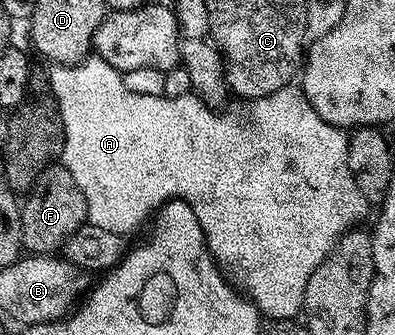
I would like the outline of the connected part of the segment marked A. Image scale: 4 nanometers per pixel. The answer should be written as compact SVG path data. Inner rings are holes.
M90 57L85 60L85 62L75 63L73 65L54 65L49 68L51 71L48 71L49 77L48 82L50 84L51 92L56 93L56 98L58 101L58 113L59 115L64 117L64 122L66 125L66 146L64 148L64 166L68 168L68 170L74 172L74 180L76 181L76 185L80 185L82 187L82 192L84 193L84 201L88 204L88 222L92 225L100 225L101 227L106 227L108 229L108 233L116 233L117 235L126 237L129 236L128 233L130 231L130 210L134 210L138 215L146 215L149 216L151 212L155 210L159 206L159 203L163 200L163 194L166 194L166 197L177 197L183 199L184 202L191 204L194 208L194 212L196 213L196 221L200 225L200 229L204 233L204 237L206 238L206 248L209 249L211 255L214 256L219 268L241 290L244 292L246 298L251 299L253 303L258 306L259 312L263 316L269 317L269 315L298 315L300 311L300 301L304 297L304 293L306 292L306 282L310 280L310 274L314 272L314 268L321 265L323 259L326 258L327 255L330 254L331 246L338 242L339 235L345 233L345 231L357 228L359 226L358 223L361 221L362 217L362 191L358 188L358 183L356 180L355 172L349 170L346 165L346 156L350 152L351 148L348 146L348 135L345 130L336 128L332 126L328 121L324 121L324 117L320 113L316 113L316 109L311 105L308 101L308 97L306 96L305 90L298 89L298 91L294 91L295 89L287 89L284 91L277 91L276 93L272 93L267 99L256 99L253 100L249 104L246 105L238 105L242 107L234 107L230 112L223 110L221 113L212 113L211 108L203 104L202 100L197 97L189 97L190 99L145 99L144 96L141 95L138 91L130 91L130 87L125 83L123 78L123 72L116 70L114 67L107 67L106 63L103 59L99 59L97 57Z

